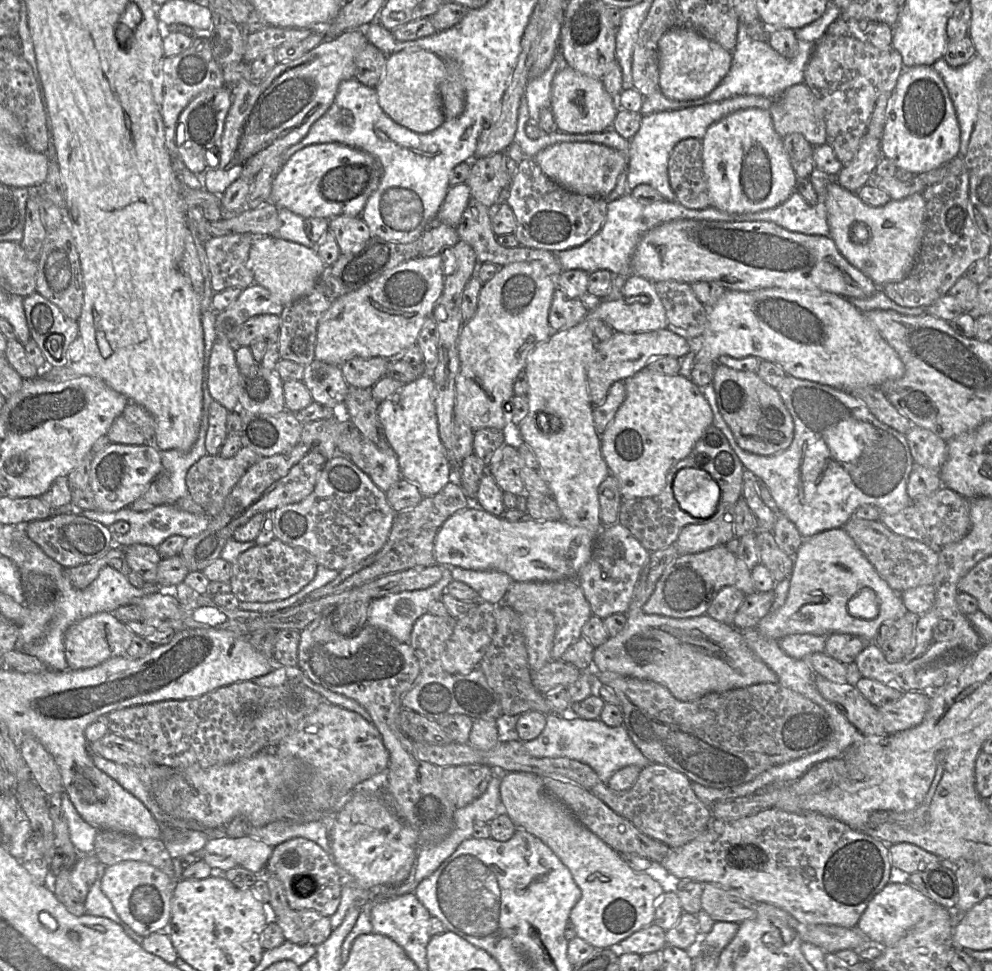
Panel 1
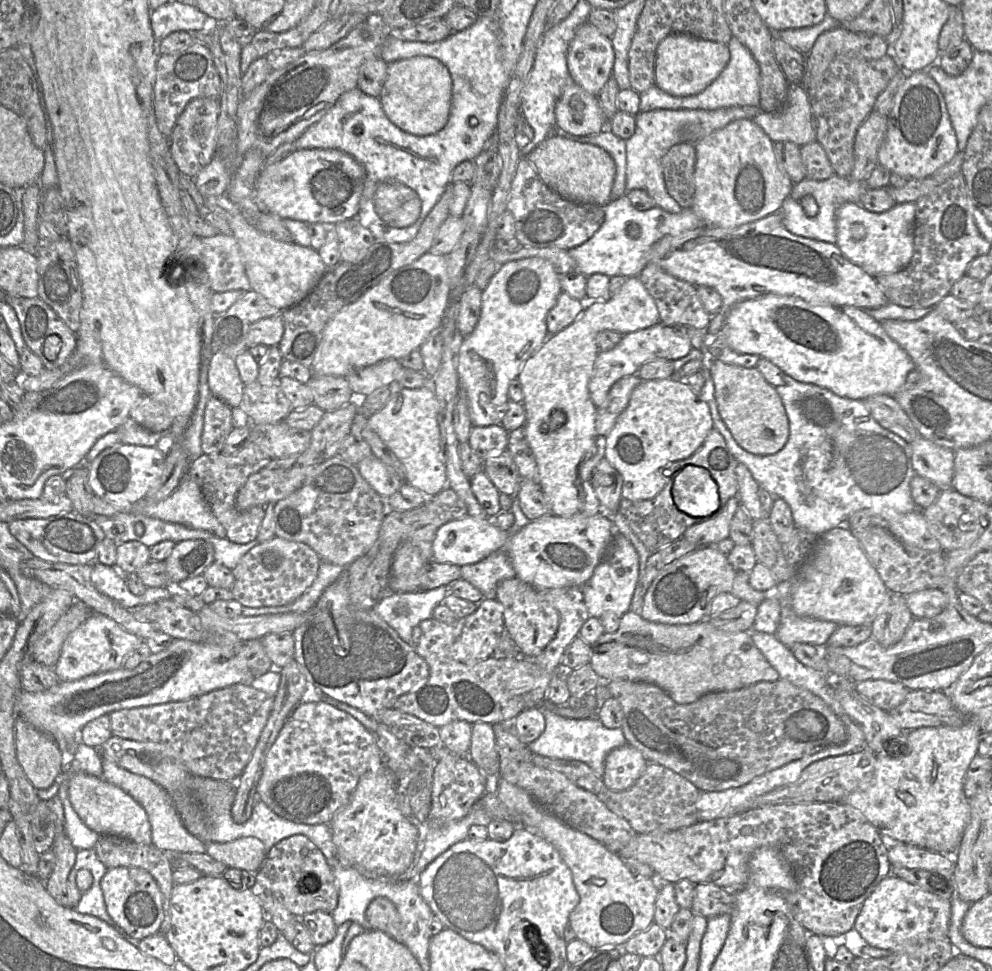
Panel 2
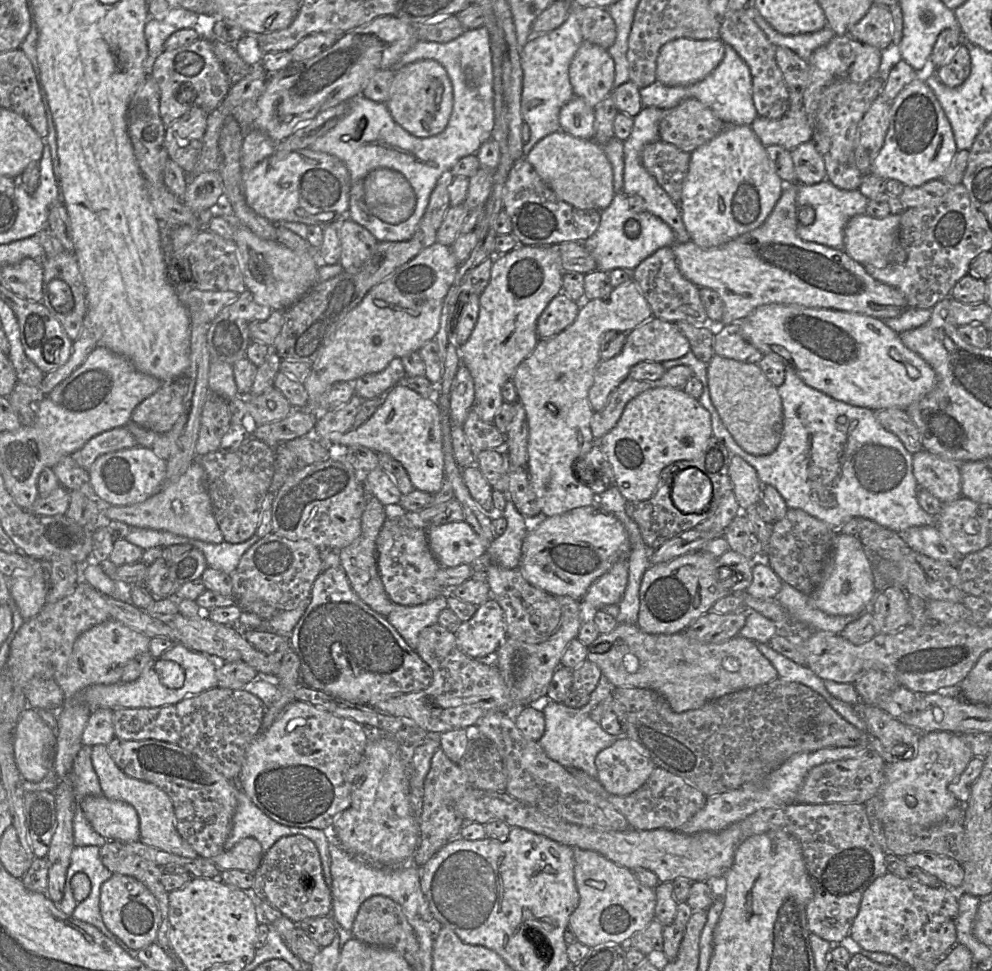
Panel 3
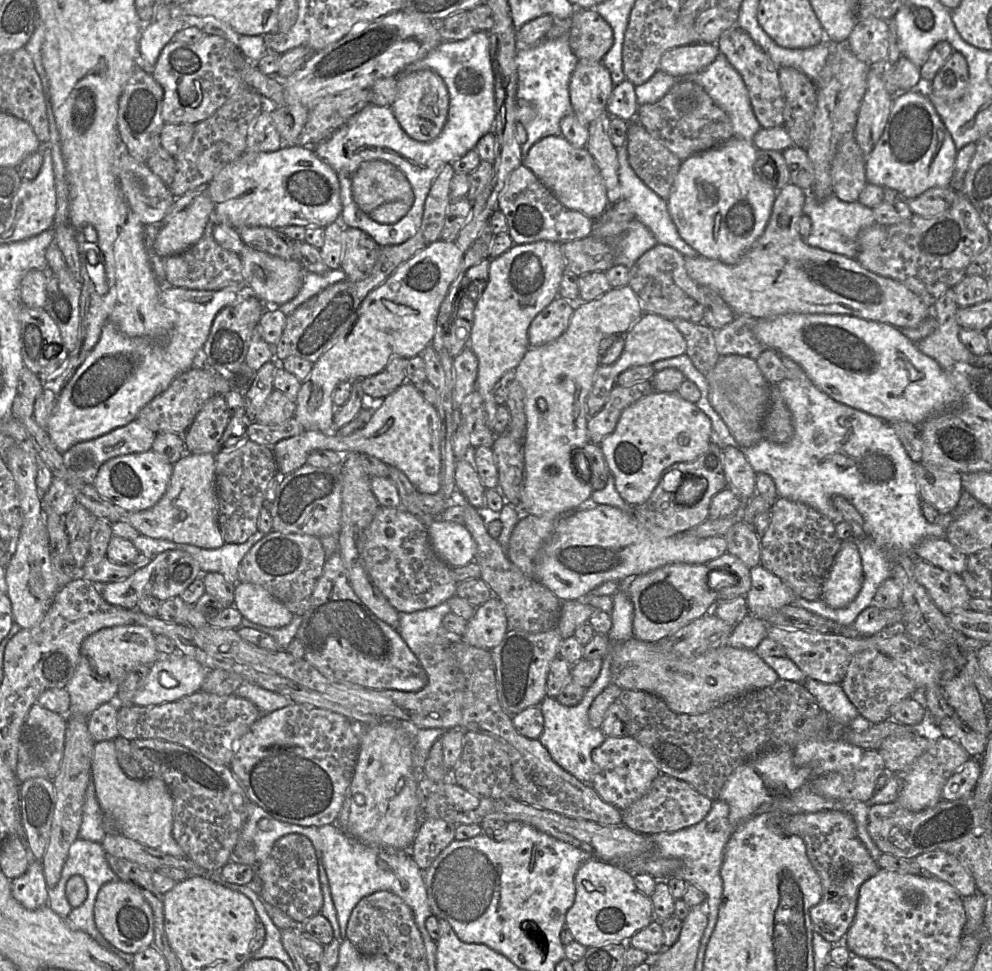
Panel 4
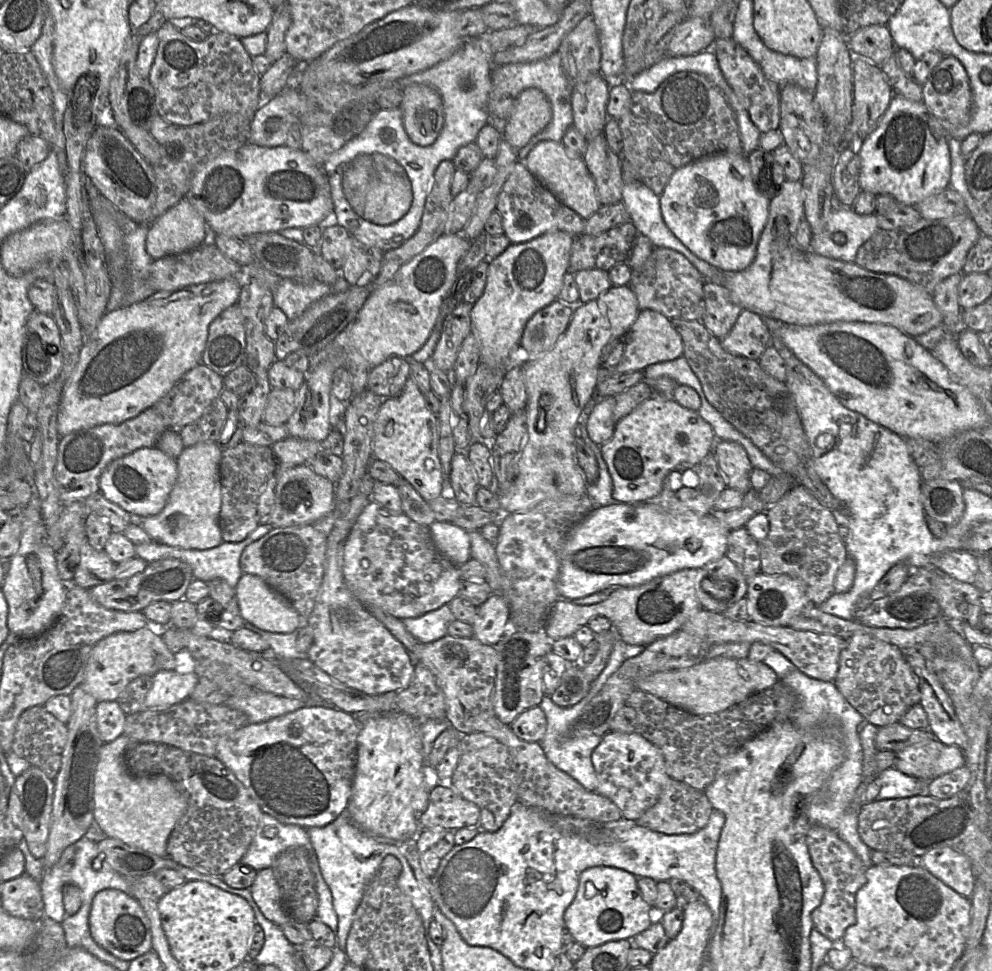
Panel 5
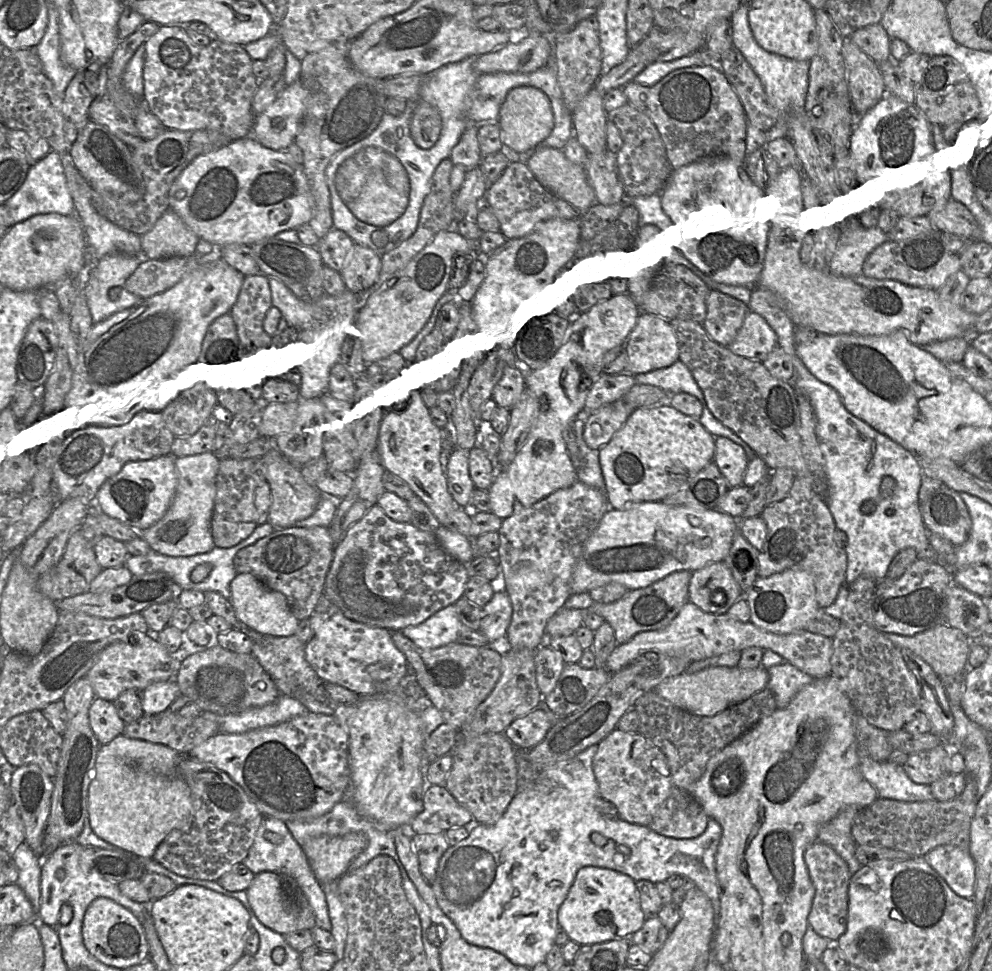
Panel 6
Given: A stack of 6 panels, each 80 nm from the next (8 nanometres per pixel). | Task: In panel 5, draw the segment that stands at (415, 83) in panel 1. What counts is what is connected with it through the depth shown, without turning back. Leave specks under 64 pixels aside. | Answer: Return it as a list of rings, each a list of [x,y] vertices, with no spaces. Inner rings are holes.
[[[423,84],[404,87],[399,109],[410,140],[419,146],[433,144],[444,124],[443,102],[439,92]]]

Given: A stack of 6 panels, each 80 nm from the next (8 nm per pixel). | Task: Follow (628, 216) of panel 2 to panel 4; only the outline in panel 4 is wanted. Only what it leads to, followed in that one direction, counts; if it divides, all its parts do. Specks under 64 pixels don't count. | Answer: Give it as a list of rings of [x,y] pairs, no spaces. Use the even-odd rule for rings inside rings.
[[[635,218],[629,222],[598,220],[592,234],[615,245],[615,265],[627,268],[658,244],[653,233]]]

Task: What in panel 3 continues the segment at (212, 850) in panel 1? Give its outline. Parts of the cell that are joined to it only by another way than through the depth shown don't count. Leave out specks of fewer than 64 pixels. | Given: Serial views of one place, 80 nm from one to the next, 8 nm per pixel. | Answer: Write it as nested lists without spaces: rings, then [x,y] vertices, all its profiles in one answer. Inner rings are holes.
[[[247,837],[212,860],[220,870],[237,869],[254,873],[260,865],[262,856],[261,844],[255,838]]]

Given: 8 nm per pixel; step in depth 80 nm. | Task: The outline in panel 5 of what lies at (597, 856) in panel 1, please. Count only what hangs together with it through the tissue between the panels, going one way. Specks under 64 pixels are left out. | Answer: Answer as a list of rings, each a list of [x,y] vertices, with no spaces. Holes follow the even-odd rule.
[[[592,866],[580,874],[575,898],[564,912],[565,928],[576,942],[594,947],[608,941],[633,939],[659,917],[641,896],[637,878],[626,870],[609,866]]]

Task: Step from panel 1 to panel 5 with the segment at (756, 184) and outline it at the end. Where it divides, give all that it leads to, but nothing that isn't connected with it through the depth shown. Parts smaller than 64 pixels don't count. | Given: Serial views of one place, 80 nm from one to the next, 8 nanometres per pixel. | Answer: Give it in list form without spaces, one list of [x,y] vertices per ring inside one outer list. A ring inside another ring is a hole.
[[[715,153],[677,169],[659,197],[665,224],[698,258],[722,272],[745,270],[754,261],[770,198],[756,188],[745,153]]]

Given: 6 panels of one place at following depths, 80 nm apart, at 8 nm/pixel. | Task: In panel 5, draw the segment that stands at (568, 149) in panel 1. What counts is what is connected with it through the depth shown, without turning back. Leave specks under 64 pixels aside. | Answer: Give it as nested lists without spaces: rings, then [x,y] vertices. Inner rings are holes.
[[[541,141],[528,153],[524,163],[528,170],[564,205],[583,219],[589,218],[602,205],[596,185],[583,158],[571,158],[562,142]]]

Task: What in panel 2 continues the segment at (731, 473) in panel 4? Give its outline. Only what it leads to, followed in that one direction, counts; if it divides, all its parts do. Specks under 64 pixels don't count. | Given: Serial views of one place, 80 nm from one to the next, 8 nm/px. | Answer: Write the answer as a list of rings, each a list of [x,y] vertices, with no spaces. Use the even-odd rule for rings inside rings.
[[[738,463],[735,472],[738,481],[737,497],[740,505],[753,520],[767,519],[767,514],[760,502],[759,484],[748,467],[743,463]]]

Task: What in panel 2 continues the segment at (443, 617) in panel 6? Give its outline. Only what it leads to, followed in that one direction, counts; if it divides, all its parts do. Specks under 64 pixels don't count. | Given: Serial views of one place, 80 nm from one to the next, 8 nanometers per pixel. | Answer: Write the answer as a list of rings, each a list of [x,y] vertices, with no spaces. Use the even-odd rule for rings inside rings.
[[[448,586],[407,593],[386,593],[371,608],[400,638],[412,645],[413,629],[423,620],[433,617],[434,608],[443,603]]]

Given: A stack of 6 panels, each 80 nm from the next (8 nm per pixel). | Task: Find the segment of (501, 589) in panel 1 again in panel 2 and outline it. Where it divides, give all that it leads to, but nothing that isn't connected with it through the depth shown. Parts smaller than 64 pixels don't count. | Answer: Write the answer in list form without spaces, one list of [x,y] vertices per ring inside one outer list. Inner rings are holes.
[[[503,549],[477,563],[461,566],[461,579],[478,588],[486,599],[496,599],[500,582],[515,576],[512,562]]]

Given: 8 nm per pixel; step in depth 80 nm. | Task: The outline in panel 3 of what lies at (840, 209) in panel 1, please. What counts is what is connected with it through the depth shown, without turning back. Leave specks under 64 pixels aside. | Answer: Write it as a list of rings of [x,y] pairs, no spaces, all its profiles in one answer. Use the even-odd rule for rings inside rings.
[[[861,214],[852,217],[844,228],[844,249],[853,260],[861,265],[873,265],[885,268],[891,264],[903,263],[906,252],[899,242],[901,214],[890,215],[882,219]]]

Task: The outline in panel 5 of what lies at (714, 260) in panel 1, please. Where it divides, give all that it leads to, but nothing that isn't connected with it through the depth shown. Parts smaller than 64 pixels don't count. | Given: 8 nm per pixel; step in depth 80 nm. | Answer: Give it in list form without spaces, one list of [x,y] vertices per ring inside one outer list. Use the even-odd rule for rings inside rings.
[[[786,180],[780,187],[779,191],[774,197],[770,199],[769,215],[767,223],[762,231],[757,245],[757,254],[754,261],[749,267],[742,271],[723,272],[722,285],[728,290],[732,300],[741,306],[743,309],[751,310],[763,318],[773,318],[781,323],[800,325],[800,326],[814,326],[819,324],[828,324],[835,322],[864,322],[873,324],[891,325],[899,329],[902,333],[915,338],[922,335],[932,328],[942,325],[942,315],[937,309],[933,296],[922,288],[912,284],[911,282],[895,275],[875,273],[858,266],[855,262],[844,262],[841,260],[831,259],[819,255],[811,249],[801,250],[795,241],[795,235],[800,221],[804,218],[804,191],[800,181]]]

